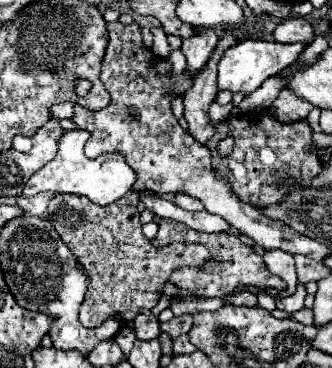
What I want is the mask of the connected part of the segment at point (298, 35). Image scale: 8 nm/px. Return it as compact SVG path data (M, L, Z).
M288 18L276 26L272 38L276 42L302 42L308 44L314 40L314 30L304 18Z

